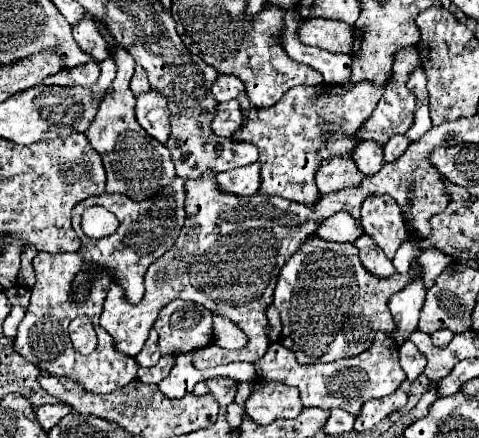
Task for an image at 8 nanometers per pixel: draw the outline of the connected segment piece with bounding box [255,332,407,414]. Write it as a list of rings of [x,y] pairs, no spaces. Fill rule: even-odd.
[[[377,332],[373,338],[373,344],[353,358],[343,358],[331,364],[309,364],[303,366],[295,360],[295,354],[289,352],[281,342],[273,342],[265,356],[255,364],[257,378],[263,382],[281,382],[285,386],[295,386],[301,392],[303,406],[317,406],[325,410],[341,408],[349,414],[357,414],[361,406],[371,398],[383,398],[391,392],[395,392],[401,382],[407,380],[399,356],[397,356],[397,344],[391,340],[391,334]]]

